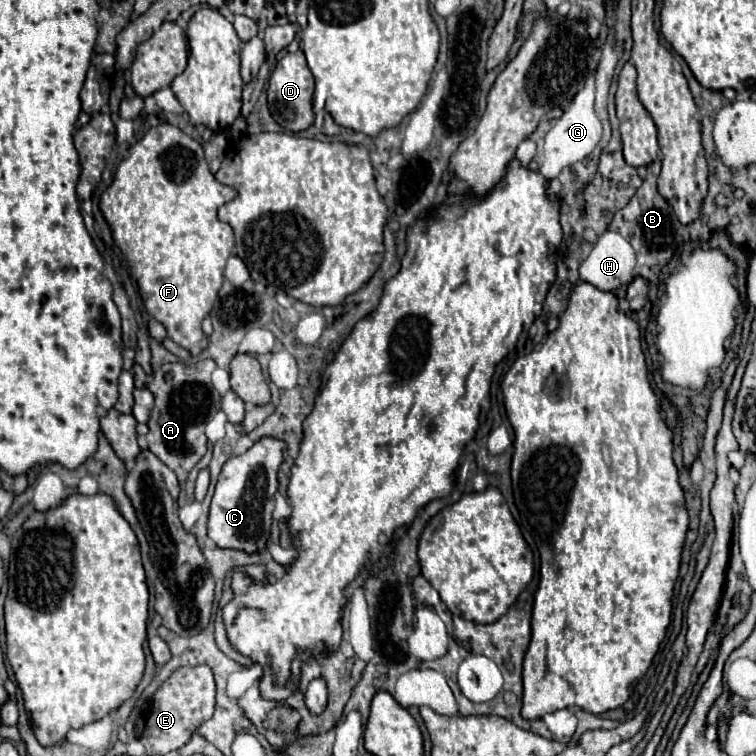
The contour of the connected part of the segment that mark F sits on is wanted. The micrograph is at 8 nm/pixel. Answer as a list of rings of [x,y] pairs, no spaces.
[[[173,124],[151,128],[131,146],[129,156],[117,166],[111,186],[99,198],[99,208],[111,228],[115,244],[129,262],[147,312],[165,326],[173,342],[187,348],[193,356],[201,354],[209,344],[207,336],[201,332],[201,320],[211,312],[223,284],[225,262],[233,250],[233,230],[227,222],[217,218],[217,210],[233,198],[237,198],[237,190],[215,180],[205,162],[201,144]]]

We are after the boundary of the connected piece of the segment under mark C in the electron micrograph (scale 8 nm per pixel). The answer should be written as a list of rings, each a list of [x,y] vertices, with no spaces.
[[[263,436],[245,454],[233,456],[225,462],[209,510],[209,538],[217,546],[245,552],[255,552],[265,546],[271,528],[275,492],[279,488],[277,472],[285,460],[285,448],[287,444],[283,440]]]

